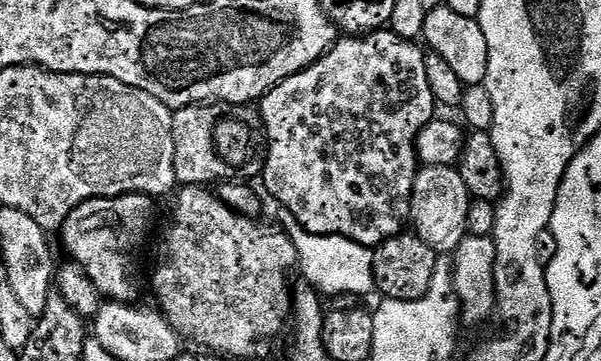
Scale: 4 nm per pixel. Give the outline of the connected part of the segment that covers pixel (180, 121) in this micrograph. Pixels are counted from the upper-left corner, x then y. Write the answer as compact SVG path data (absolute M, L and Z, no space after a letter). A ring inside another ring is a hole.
M217 101L214 103L204 103L202 105L187 105L183 109L176 109L174 110L174 117L173 121L173 142L174 142L174 166L176 168L176 179L180 186L184 185L202 185L204 187L211 187L214 186L216 183L247 183L250 182L252 179L250 177L258 178L263 171L263 164L267 162L267 132L265 131L265 127L263 126L263 117L259 114L258 108L254 104L248 103L246 105L231 105L227 101Z

